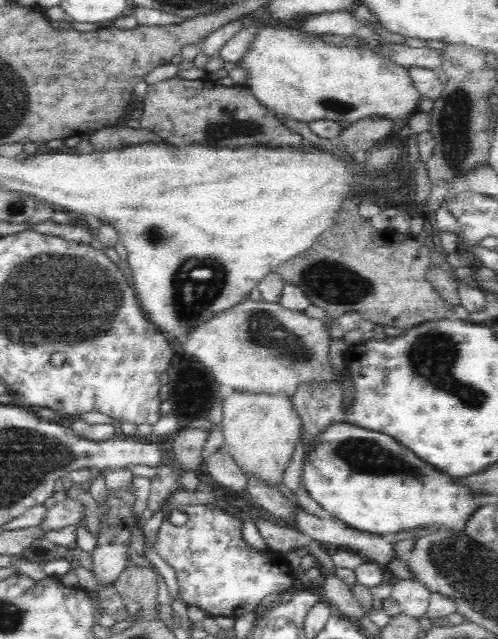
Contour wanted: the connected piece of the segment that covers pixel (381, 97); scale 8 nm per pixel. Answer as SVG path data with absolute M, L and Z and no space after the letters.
M269 22L261 25L251 49L238 64L247 67L250 76L246 85L261 105L279 118L290 117L303 123L315 119L355 123L362 119L387 118L393 125L403 121L404 126L409 126L407 123L411 116L419 112L422 96L414 86L408 68L384 60L367 48L337 47L305 40L297 29Z

